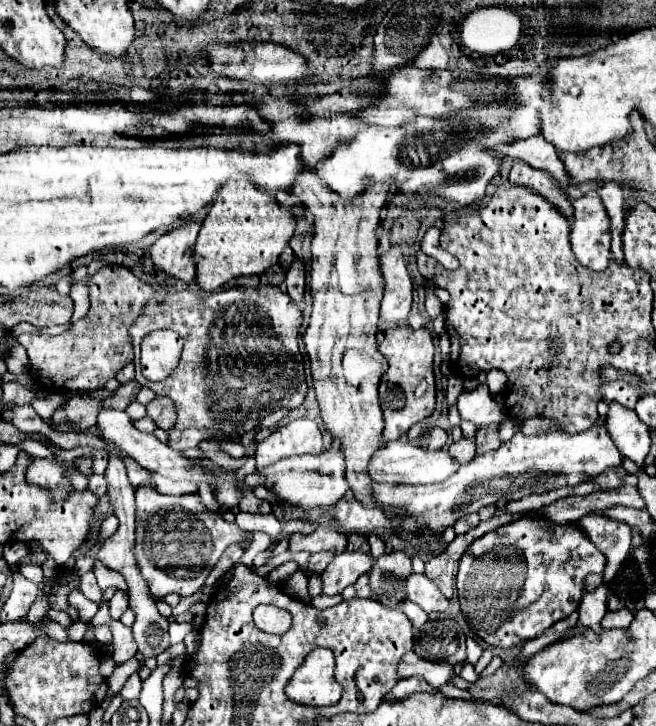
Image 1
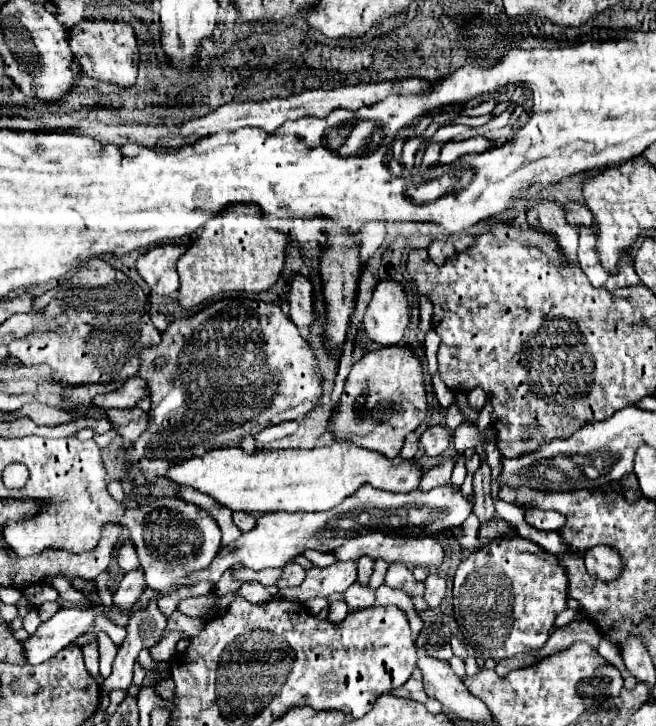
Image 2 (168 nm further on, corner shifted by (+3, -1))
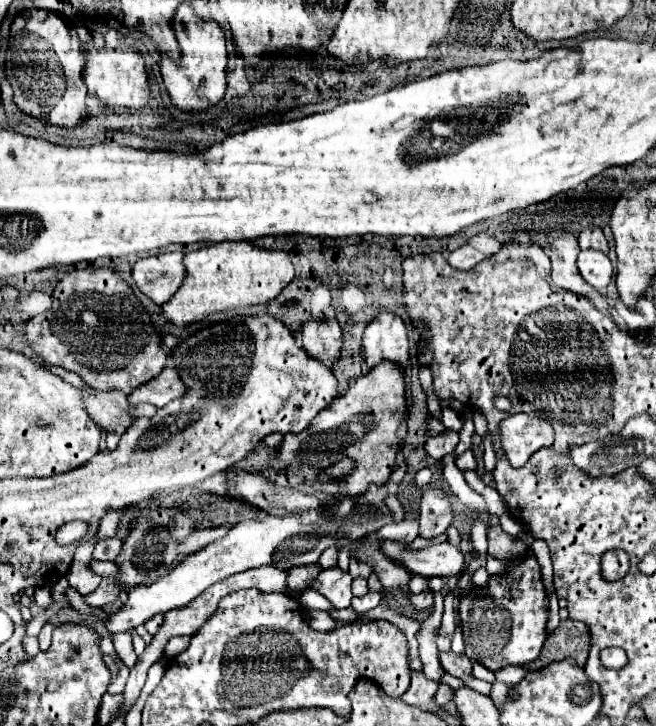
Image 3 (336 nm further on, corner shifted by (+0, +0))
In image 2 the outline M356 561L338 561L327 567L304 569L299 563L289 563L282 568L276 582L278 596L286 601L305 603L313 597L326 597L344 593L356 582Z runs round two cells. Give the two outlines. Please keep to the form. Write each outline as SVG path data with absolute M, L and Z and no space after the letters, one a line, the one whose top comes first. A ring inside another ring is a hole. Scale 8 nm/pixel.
M338 561L327 567L308 569L305 579L298 587L278 588L278 596L286 601L305 603L313 597L326 597L344 593L356 582L356 561Z
M289 563L282 568L282 575L278 578L276 587L298 587L304 581L306 573L306 569L299 565L299 563Z

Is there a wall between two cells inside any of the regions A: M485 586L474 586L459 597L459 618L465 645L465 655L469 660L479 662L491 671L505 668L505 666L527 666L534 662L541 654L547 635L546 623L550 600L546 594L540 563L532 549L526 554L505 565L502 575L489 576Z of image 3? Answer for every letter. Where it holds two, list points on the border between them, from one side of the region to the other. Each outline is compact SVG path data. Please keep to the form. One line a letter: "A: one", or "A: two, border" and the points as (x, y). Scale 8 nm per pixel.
A: one

